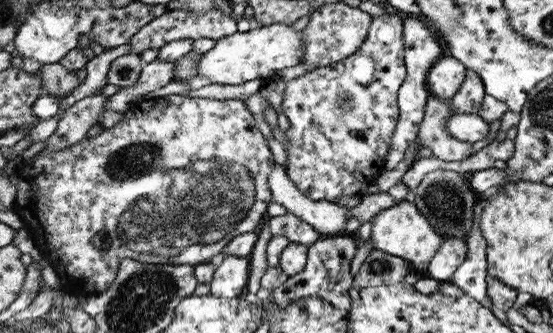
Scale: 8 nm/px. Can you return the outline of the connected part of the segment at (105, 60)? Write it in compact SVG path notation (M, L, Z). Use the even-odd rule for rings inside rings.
M128 43L118 46L118 48L105 49L101 54L93 57L85 66L86 70L88 70L88 78L86 78L86 82L80 84L76 90L73 90L68 96L66 96L68 109L73 107L84 97L100 93L103 86L108 84L107 76L111 69L111 64L118 57L127 55L131 52L132 45Z

